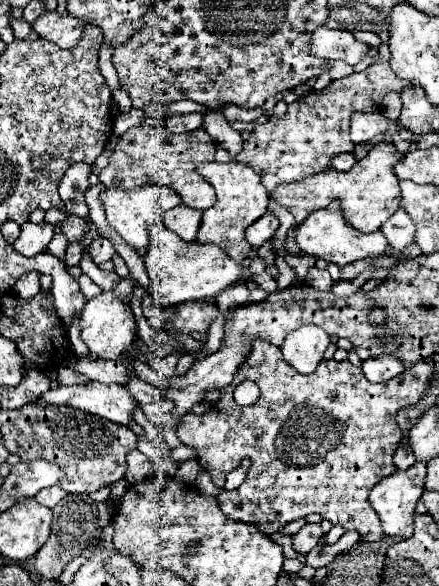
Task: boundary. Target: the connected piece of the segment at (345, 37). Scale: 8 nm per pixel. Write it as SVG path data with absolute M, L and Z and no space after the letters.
M320 26L314 30L310 52L324 60L346 60L348 64L358 64L360 58L366 54L368 46L358 42L352 32L346 30L332 30Z

